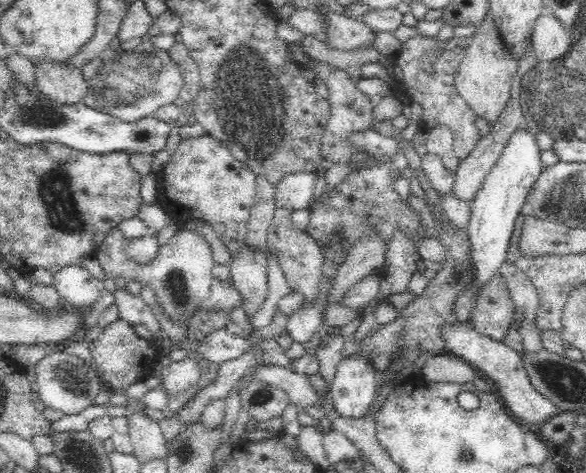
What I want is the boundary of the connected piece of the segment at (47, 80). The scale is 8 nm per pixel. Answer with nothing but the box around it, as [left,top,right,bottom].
[35,60,88,104]

